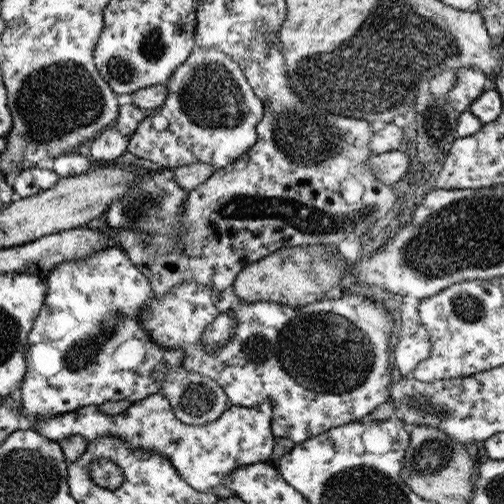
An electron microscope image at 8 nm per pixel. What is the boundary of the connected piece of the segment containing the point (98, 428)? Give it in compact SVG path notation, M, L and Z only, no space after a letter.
M158 391L156 394L152 394L144 400L131 403L127 409L114 416L108 416L108 414L100 412L99 407L92 405L58 416L44 417L44 419L36 421L36 423L32 425L32 429L38 432L38 434L57 442L63 438L76 435L83 436L89 441L104 435L114 435L114 437L120 437L122 441L126 441L126 443L130 444L130 447L134 447L134 449L140 447L140 449L150 449L150 451L164 453L164 455L174 463L174 467L178 469L178 473L190 483L190 486L204 493L213 492L213 489L219 484L222 484L222 481L226 479L226 475L228 475L232 469L242 465L266 462L270 454L272 454L272 450L274 450L275 436L271 430L271 420L272 401L264 399L262 403L258 403L248 410L235 407L226 409L224 413L222 413L222 416L218 417L218 419L212 423L202 425L186 424L176 418L168 398L166 398L161 391Z

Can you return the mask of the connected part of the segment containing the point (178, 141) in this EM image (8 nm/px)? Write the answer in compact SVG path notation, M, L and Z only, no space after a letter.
M193 47L190 56L166 82L168 95L157 109L148 113L129 138L128 152L146 158L172 172L175 168L204 162L221 169L234 162L256 142L256 124L264 116L264 105L252 91L244 71L232 57L214 47Z

